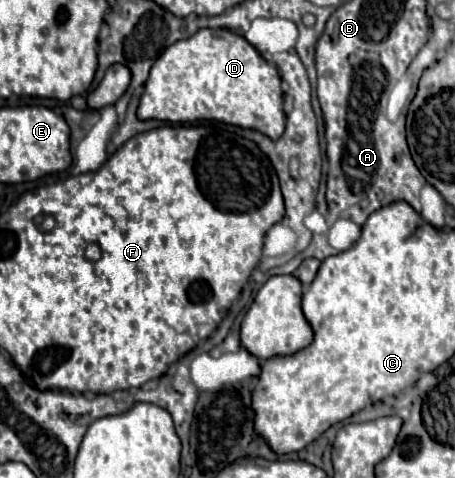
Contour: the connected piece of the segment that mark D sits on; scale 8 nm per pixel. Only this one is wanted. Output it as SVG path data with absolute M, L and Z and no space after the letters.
M199 29L193 37L173 43L161 53L161 59L151 67L149 79L145 83L145 93L141 97L137 117L141 121L157 119L169 123L197 123L197 121L221 121L241 129L253 129L269 139L277 141L285 131L283 113L283 87L275 65L267 63L243 35L225 29Z

